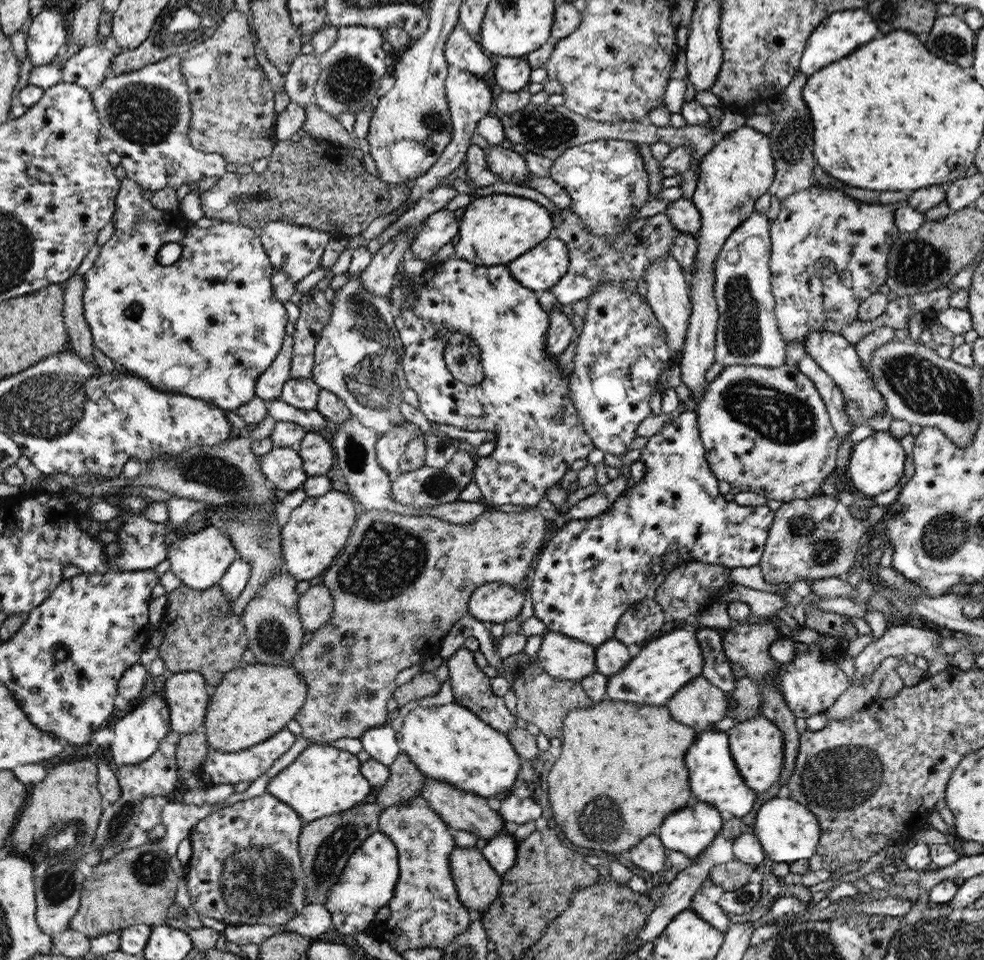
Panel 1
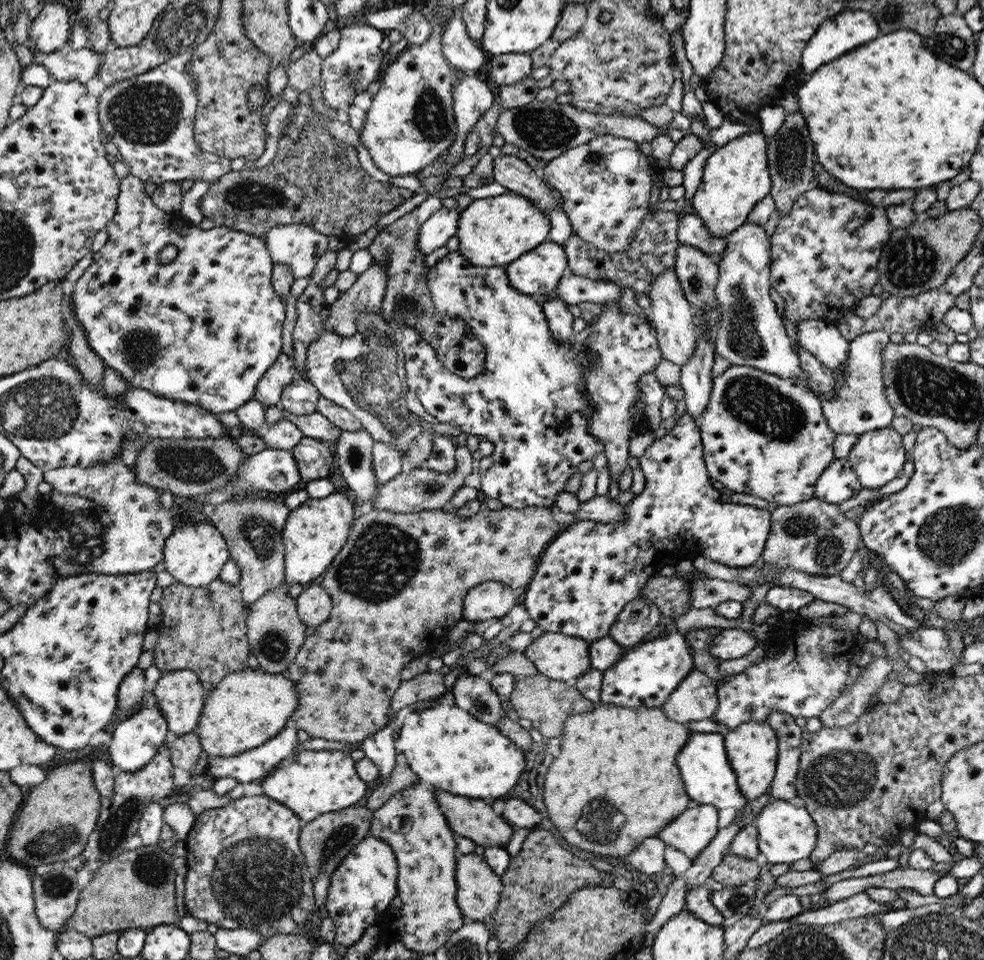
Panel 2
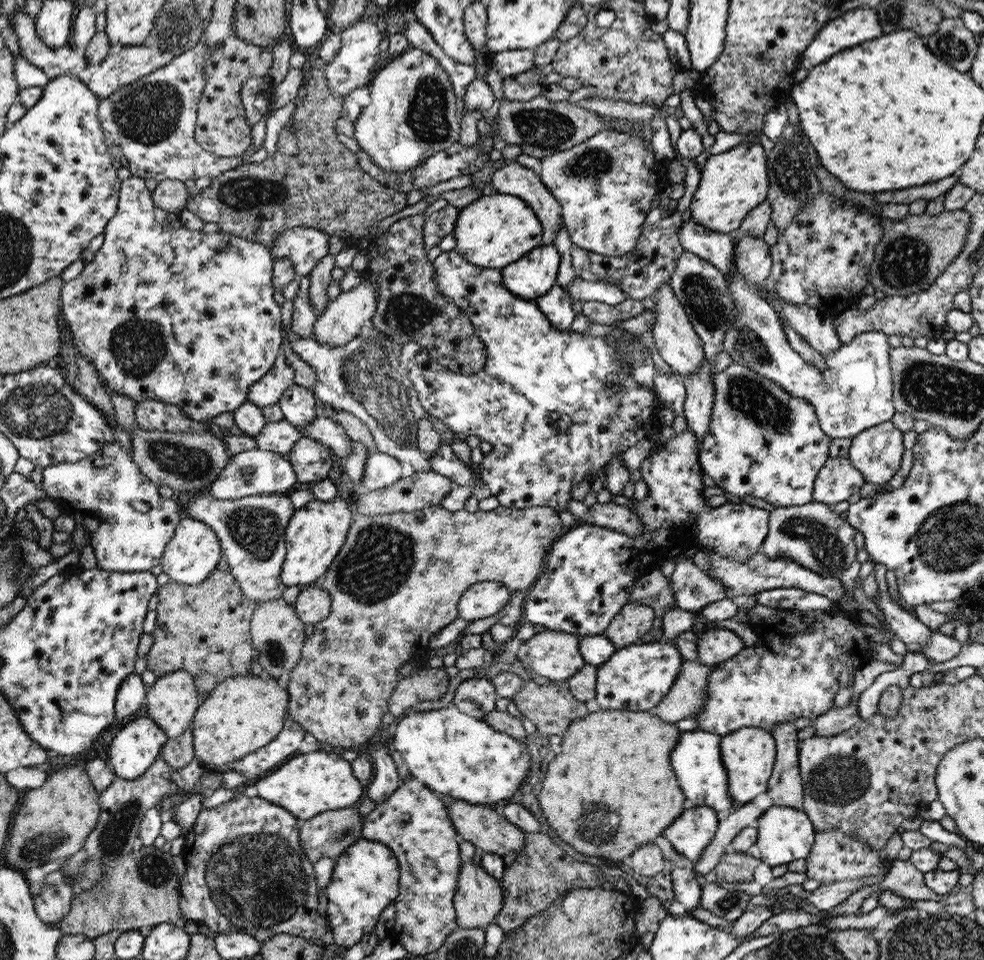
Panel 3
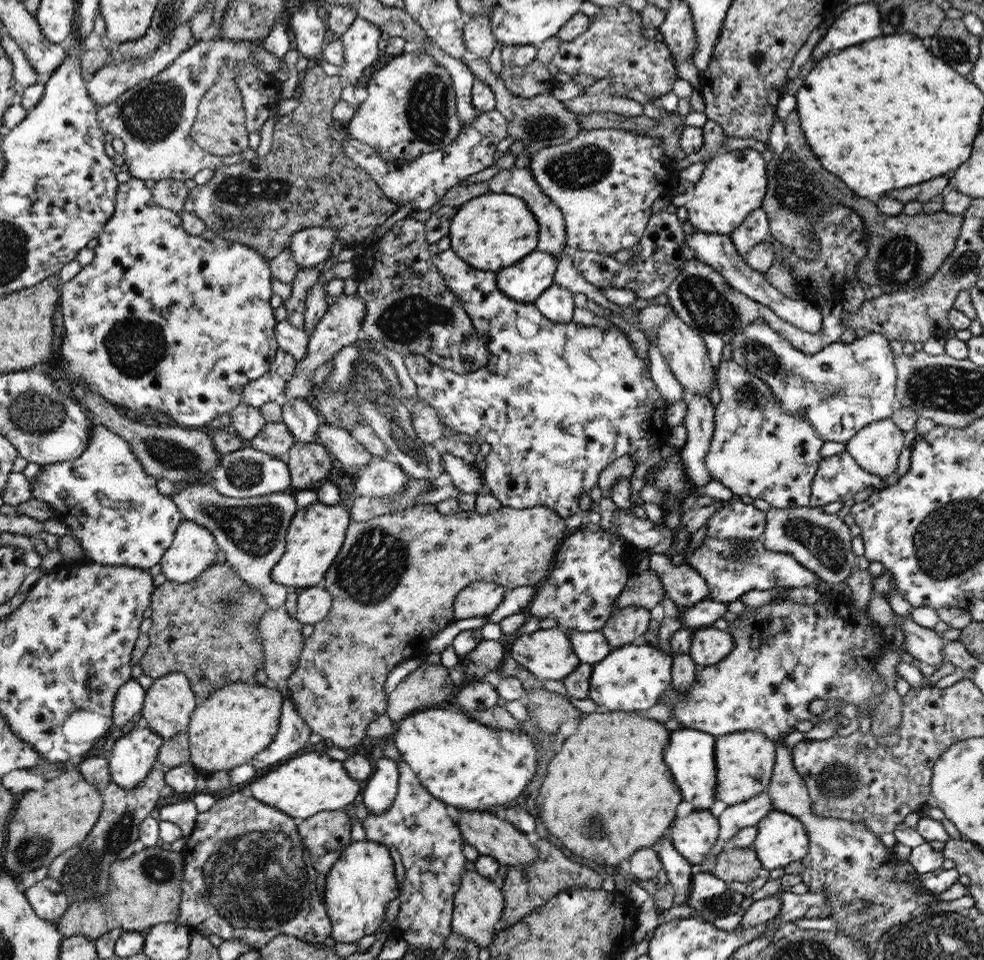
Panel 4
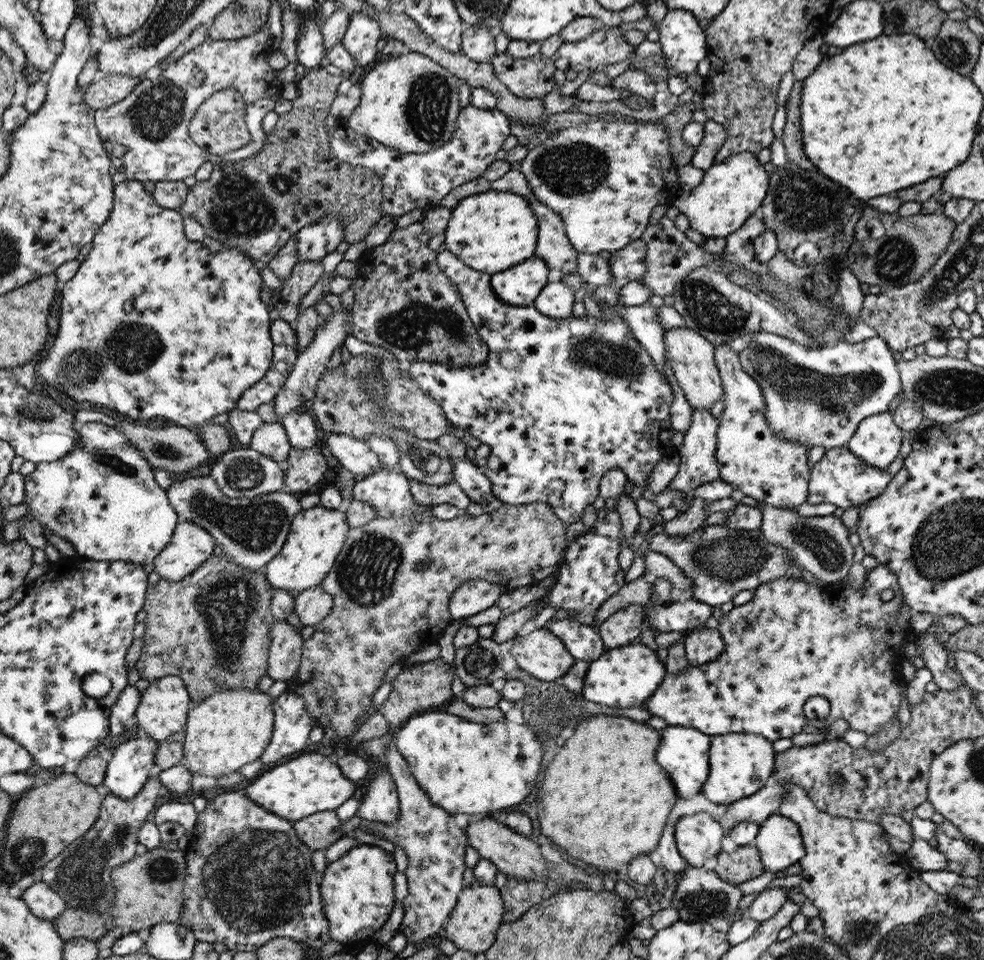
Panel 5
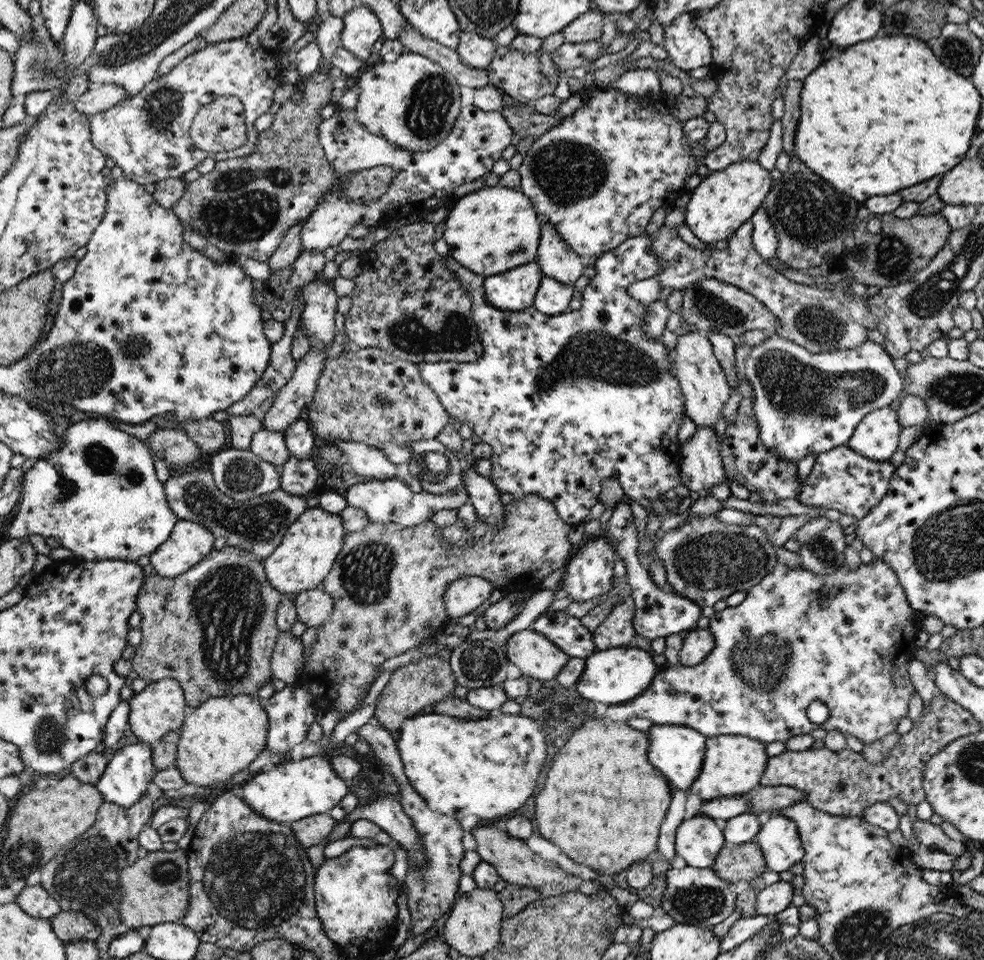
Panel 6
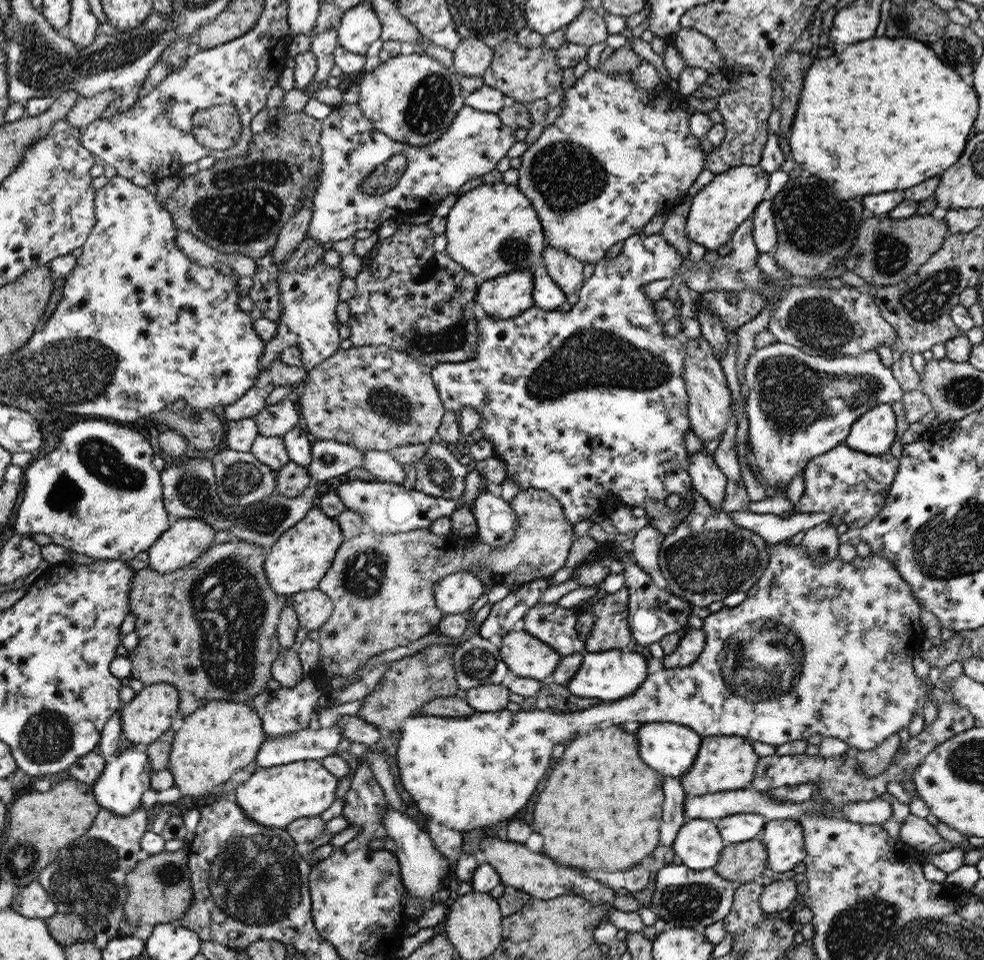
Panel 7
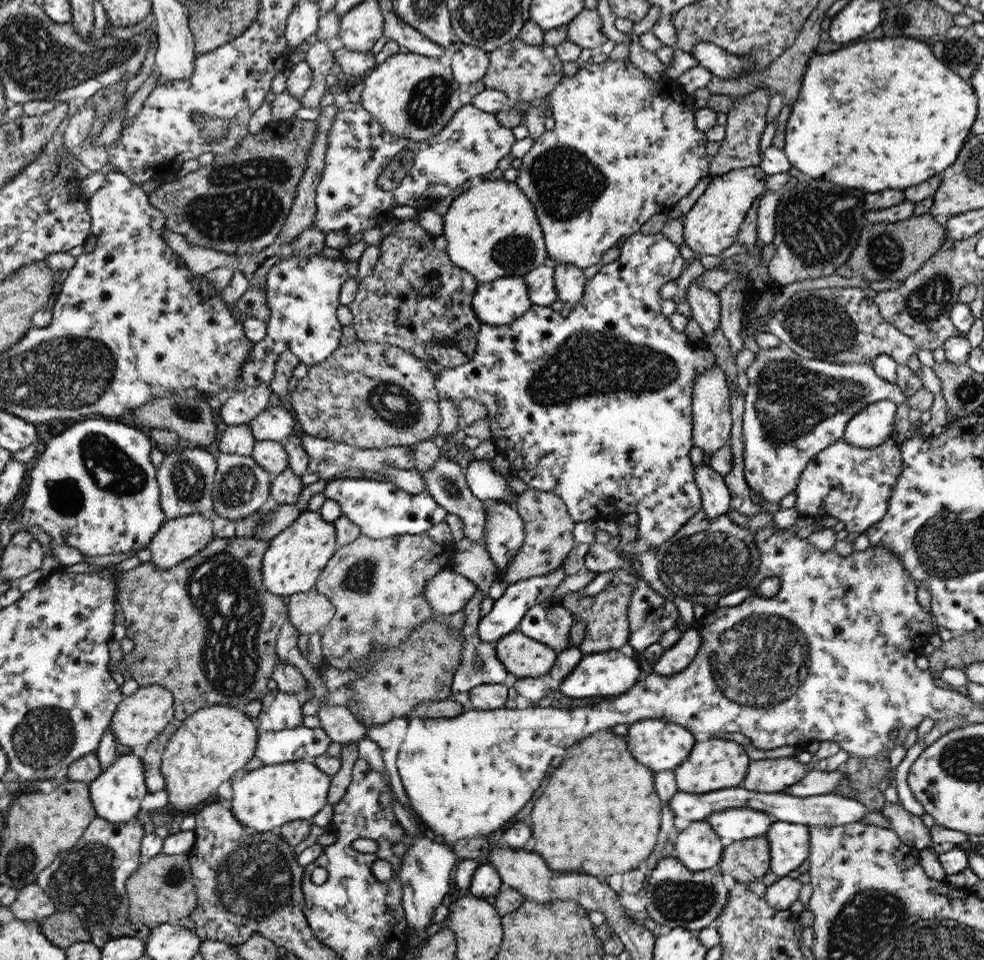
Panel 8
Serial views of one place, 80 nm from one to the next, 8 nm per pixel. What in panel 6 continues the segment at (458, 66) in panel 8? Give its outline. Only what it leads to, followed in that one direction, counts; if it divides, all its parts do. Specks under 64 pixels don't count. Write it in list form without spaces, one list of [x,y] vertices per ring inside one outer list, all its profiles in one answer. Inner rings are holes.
[[[462,32],[457,54],[464,64],[474,68],[487,68],[497,52],[495,45],[489,38],[475,32]]]

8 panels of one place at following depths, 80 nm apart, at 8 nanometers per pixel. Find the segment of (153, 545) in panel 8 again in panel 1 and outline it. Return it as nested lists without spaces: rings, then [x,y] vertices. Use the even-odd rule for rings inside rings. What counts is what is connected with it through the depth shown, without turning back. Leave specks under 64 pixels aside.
[[[213,526],[170,542],[168,551],[170,570],[180,578],[182,583],[194,590],[206,590],[218,584],[228,566],[238,558],[233,540]]]

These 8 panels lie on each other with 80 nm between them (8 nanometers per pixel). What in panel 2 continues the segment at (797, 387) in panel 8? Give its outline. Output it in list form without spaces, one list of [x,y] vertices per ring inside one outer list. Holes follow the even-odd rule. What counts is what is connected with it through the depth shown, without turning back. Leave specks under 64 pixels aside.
[[[746,222],[733,233],[726,236],[727,247],[722,259],[717,262],[718,285],[716,285],[716,298],[721,307],[718,335],[716,335],[715,352],[723,356],[731,365],[751,366],[764,370],[768,374],[776,374],[780,378],[801,378],[812,389],[812,383],[805,370],[801,367],[799,355],[792,349],[788,339],[788,332],[784,327],[781,314],[778,313],[770,297],[770,249],[771,242],[762,224]],[[886,331],[866,332],[849,342],[849,353],[843,367],[833,372],[835,378],[834,398],[830,402],[821,400],[822,414],[828,426],[836,434],[864,434],[868,431],[891,426],[894,409],[884,396],[882,374],[882,351],[890,342]]]

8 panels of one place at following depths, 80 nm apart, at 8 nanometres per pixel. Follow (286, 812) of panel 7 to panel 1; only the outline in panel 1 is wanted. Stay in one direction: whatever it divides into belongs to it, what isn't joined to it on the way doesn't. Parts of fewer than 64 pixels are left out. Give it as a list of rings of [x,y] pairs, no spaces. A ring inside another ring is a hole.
[[[312,744],[306,748],[266,786],[265,792],[288,803],[304,820],[304,825],[322,817],[354,808],[370,794],[369,780],[362,775],[358,757],[328,744]]]

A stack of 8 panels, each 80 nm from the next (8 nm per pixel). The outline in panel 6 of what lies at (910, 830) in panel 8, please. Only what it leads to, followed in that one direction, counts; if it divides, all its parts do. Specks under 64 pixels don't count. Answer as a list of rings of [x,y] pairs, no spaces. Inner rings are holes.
[[[914,818],[912,821],[912,830],[915,834],[915,838],[919,840],[924,846],[933,845],[937,850],[945,852],[946,854],[953,854],[957,858],[966,852],[965,841],[956,841],[950,839],[940,825],[930,824],[926,820],[920,820],[919,818]]]

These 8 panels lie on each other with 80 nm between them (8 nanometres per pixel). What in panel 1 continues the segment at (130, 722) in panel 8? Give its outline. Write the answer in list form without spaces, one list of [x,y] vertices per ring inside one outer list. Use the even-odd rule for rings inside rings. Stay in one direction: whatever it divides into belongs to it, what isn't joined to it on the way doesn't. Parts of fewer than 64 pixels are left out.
[[[198,671],[169,674],[162,693],[171,712],[170,728],[181,735],[195,733],[209,708],[204,675]]]

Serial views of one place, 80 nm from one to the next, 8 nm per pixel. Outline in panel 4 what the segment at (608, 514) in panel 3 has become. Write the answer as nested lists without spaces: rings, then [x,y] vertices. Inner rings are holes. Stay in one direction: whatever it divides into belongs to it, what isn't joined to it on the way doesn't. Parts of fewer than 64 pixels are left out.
[[[616,510],[614,524],[624,537],[625,542],[632,544],[639,550],[648,550],[649,553],[664,554],[673,546],[677,539],[669,526],[663,527],[653,523],[648,518],[640,519],[630,512]]]

